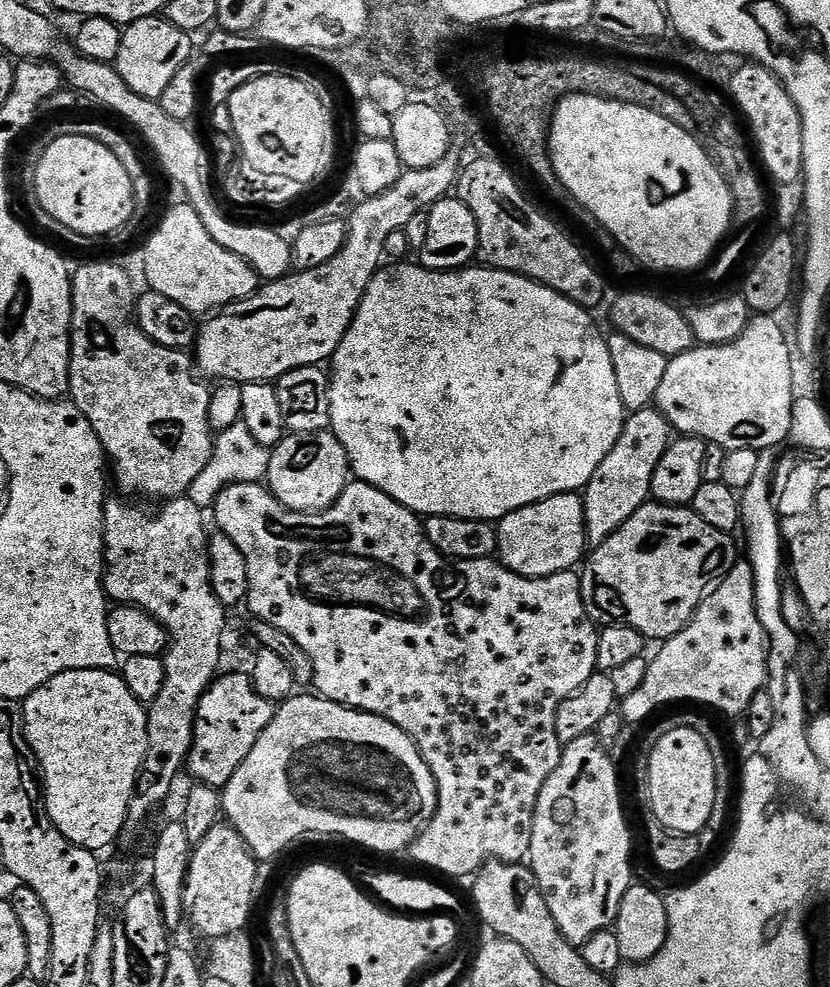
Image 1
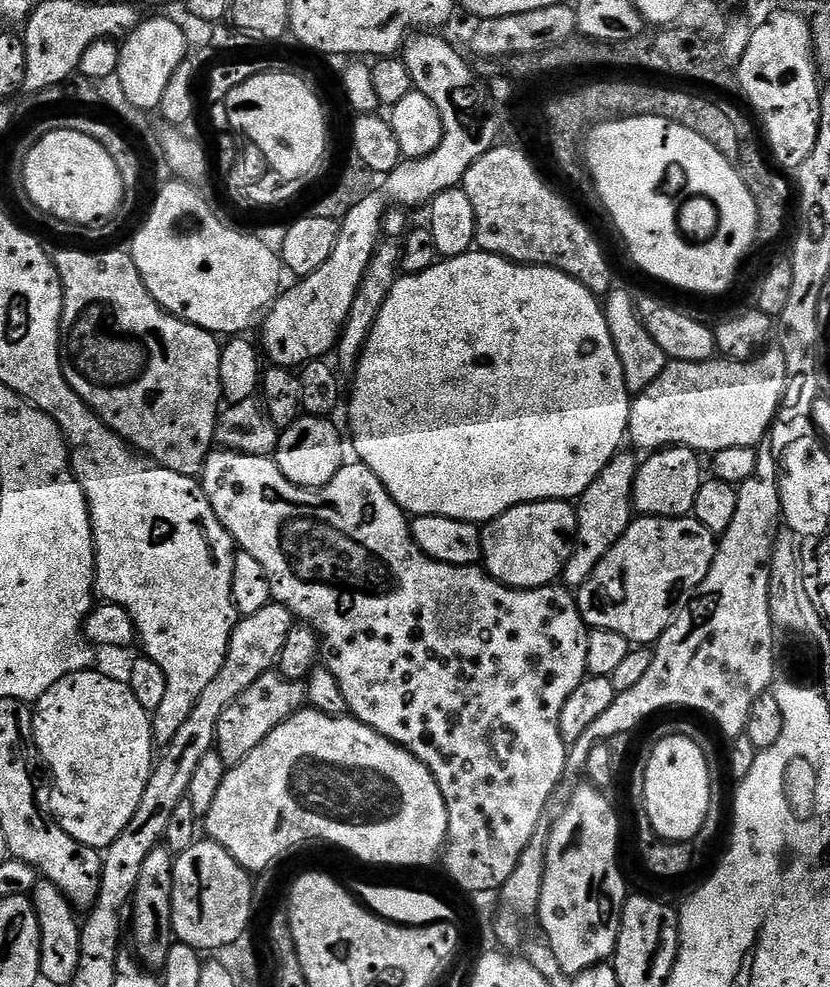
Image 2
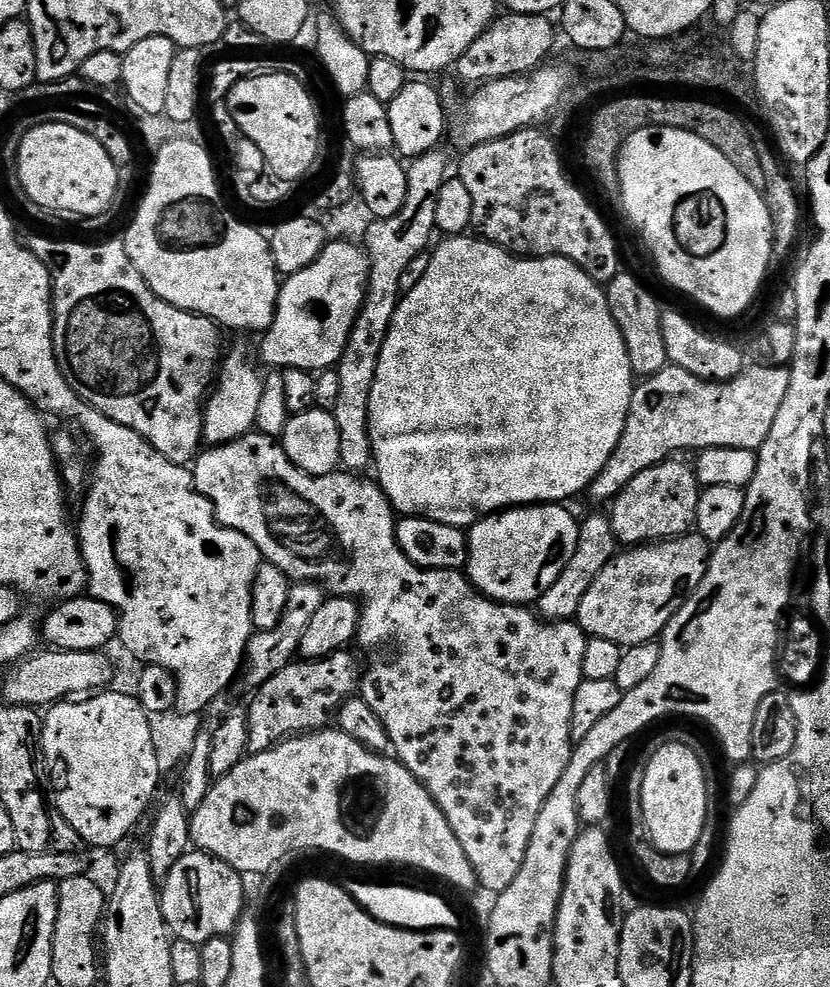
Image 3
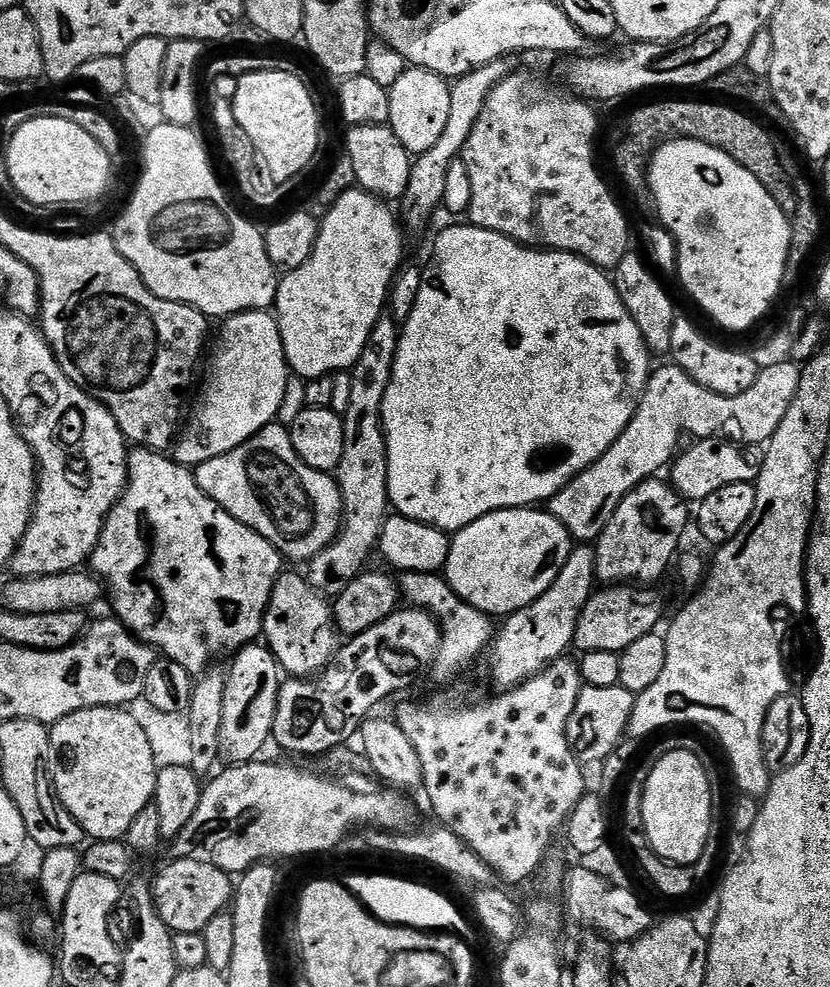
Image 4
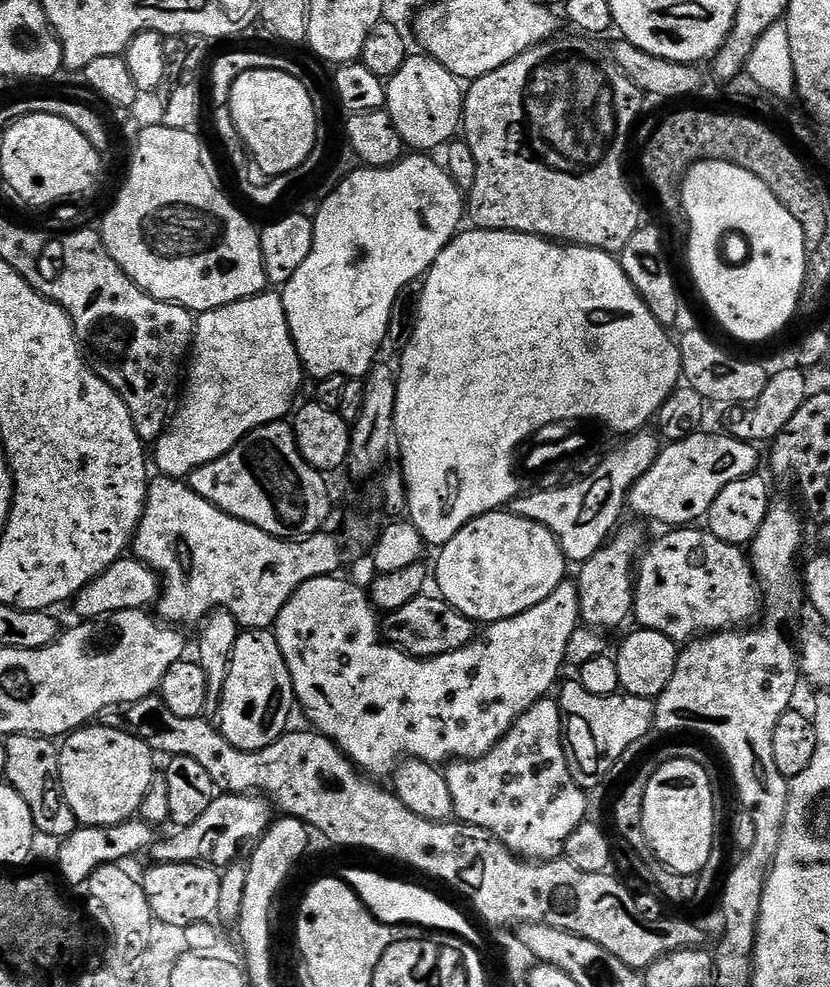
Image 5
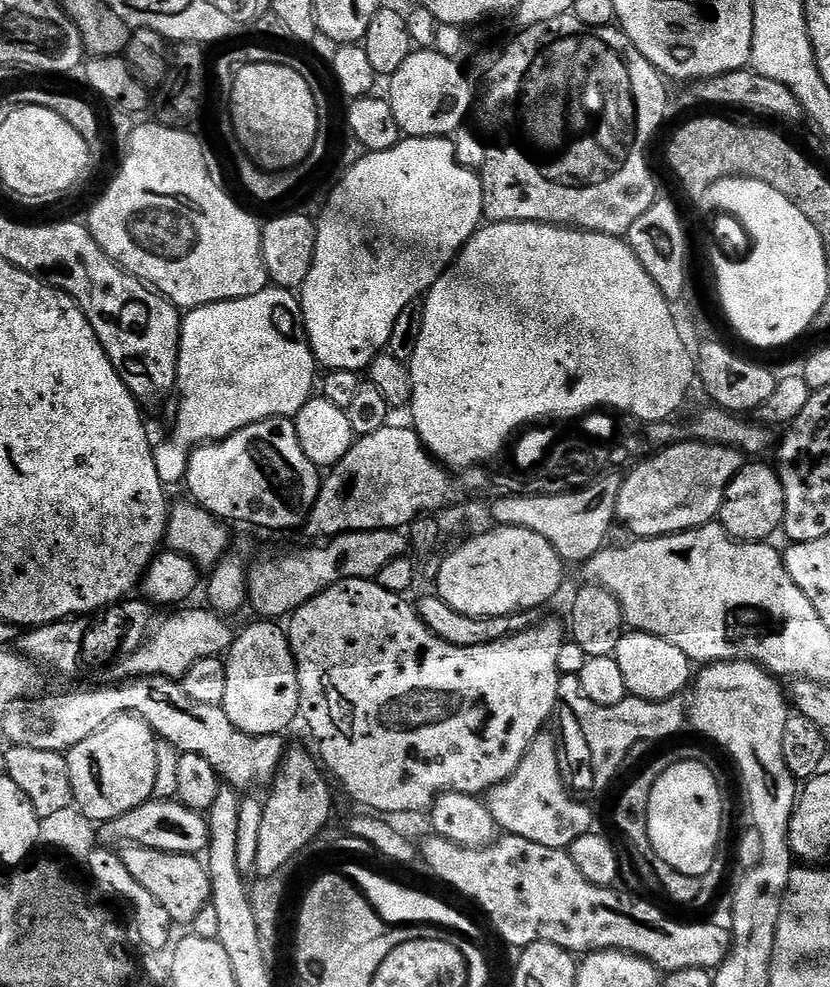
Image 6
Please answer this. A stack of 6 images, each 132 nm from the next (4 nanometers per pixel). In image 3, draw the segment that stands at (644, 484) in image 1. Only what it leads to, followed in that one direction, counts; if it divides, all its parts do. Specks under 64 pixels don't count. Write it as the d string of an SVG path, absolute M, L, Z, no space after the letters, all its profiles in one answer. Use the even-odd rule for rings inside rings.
M607 515L588 516L582 520L578 546L574 550L570 562L566 562L566 570L562 570L562 574L558 574L554 586L550 586L540 595L539 615L548 622L575 618L578 614L578 606L582 606L582 598L586 598L586 590L590 590L594 578L598 578L598 574L612 561L617 552L618 541L612 529L612 521Z

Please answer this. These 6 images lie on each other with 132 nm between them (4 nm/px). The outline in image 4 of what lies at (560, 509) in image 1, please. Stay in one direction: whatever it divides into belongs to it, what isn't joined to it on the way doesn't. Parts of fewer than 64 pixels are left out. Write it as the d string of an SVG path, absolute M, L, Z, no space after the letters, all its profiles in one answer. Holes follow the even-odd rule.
M540 506L527 508L503 508L497 512L470 522L461 532L451 537L452 545L448 555L448 564L443 570L450 587L478 611L485 612L493 618L507 618L518 610L530 606L558 578L566 558L570 558L574 547L572 535L554 518L551 512Z

